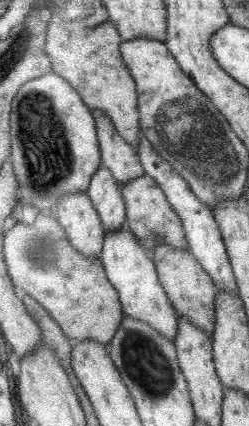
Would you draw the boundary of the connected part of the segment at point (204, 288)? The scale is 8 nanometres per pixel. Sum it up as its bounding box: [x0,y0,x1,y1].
[153,244,218,336]

